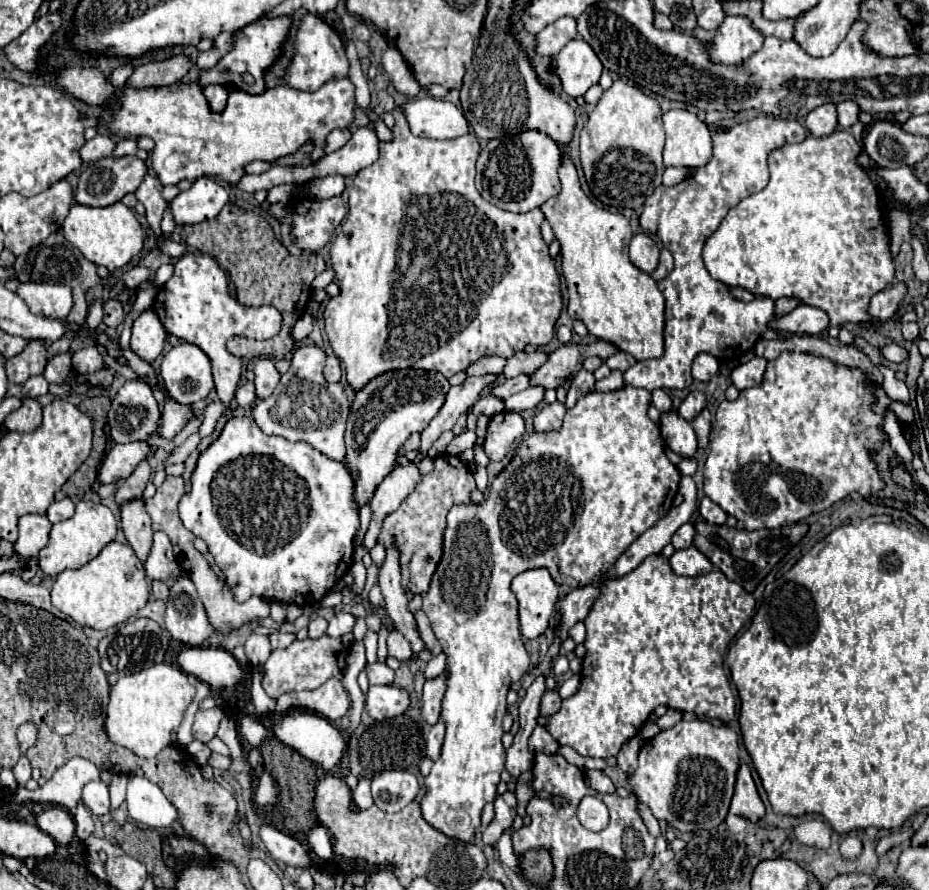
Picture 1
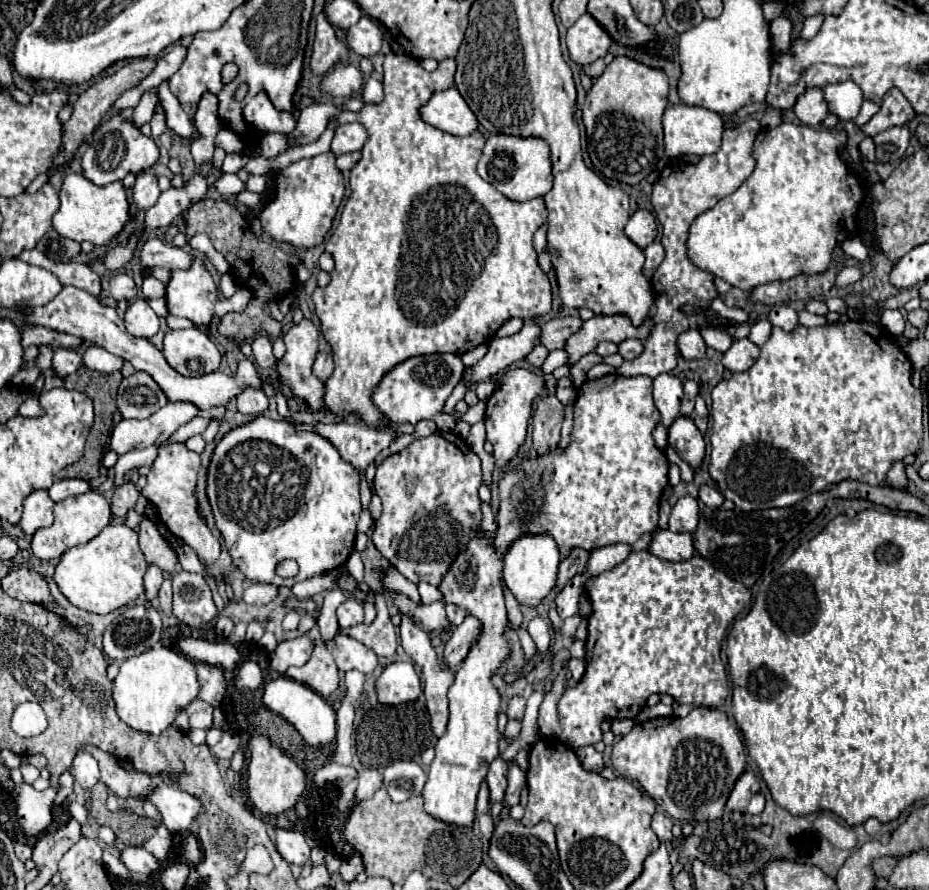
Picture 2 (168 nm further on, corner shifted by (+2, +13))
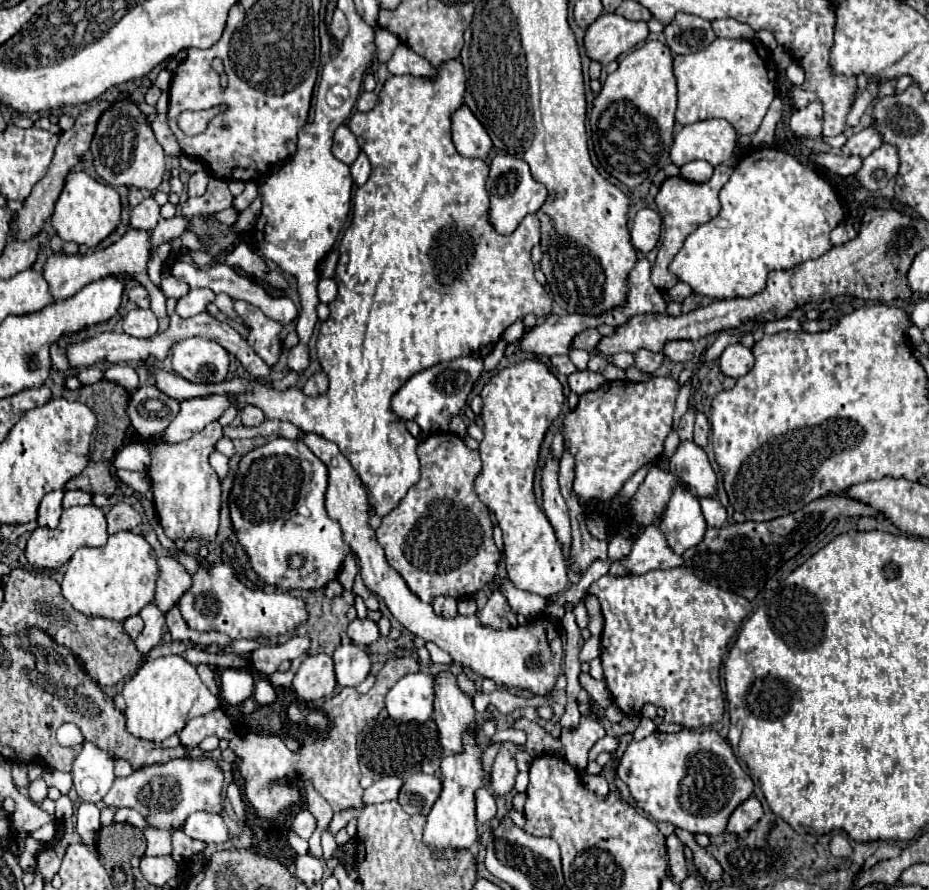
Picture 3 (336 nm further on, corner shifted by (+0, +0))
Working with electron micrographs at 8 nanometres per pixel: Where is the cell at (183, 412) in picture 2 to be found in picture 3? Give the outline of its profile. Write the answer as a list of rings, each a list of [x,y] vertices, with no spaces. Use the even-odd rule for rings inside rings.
[[[217,393],[181,401],[181,411],[163,433],[163,441],[185,441],[193,433],[205,429],[211,421],[217,421],[227,411],[229,405],[231,405],[229,395]]]

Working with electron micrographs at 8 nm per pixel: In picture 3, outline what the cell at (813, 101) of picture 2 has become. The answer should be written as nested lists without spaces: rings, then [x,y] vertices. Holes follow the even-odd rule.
[[[811,103],[807,109],[795,111],[789,119],[789,129],[803,139],[819,139],[821,137],[821,117],[823,109],[819,103]]]

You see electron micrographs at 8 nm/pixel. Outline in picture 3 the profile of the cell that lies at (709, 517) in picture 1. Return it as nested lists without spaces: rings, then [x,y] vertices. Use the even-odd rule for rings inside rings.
[[[705,497],[705,499],[699,499],[701,501],[701,509],[703,509],[703,515],[709,523],[709,527],[723,527],[727,523],[727,509],[713,497]]]

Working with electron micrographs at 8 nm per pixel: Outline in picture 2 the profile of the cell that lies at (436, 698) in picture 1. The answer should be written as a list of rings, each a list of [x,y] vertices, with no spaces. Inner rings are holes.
[[[467,616],[463,620],[463,624],[445,642],[441,666],[457,668],[457,664],[461,664],[461,660],[465,658],[465,652],[469,652],[469,644],[473,644],[473,640],[477,638],[477,628],[479,628],[479,624],[477,624],[477,620],[473,620],[473,616]]]

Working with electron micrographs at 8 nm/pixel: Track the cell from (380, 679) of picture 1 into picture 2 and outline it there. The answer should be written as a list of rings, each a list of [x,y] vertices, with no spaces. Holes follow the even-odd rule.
[[[337,634],[335,638],[331,638],[325,644],[327,644],[327,650],[333,654],[333,658],[337,662],[337,668],[341,672],[347,672],[347,670],[355,668],[355,670],[361,670],[363,674],[373,674],[377,664],[379,664],[377,654],[355,638]]]

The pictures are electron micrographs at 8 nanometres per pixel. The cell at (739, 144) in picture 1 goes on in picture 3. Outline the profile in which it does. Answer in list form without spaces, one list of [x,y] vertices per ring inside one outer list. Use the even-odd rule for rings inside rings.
[[[719,165],[719,167],[715,167],[715,173],[713,173],[711,181],[693,183],[693,181],[687,181],[683,177],[667,177],[663,181],[663,185],[659,187],[659,193],[655,195],[655,203],[657,203],[659,215],[663,217],[665,235],[663,235],[661,247],[657,251],[655,265],[651,267],[651,281],[659,291],[667,291],[677,283],[677,277],[667,267],[673,261],[673,257],[677,255],[677,251],[683,247],[683,241],[687,239],[687,235],[691,235],[699,225],[717,217],[717,213],[721,209],[717,195],[719,195],[719,189],[727,183],[729,175],[731,175],[731,169],[727,169],[725,165]]]

